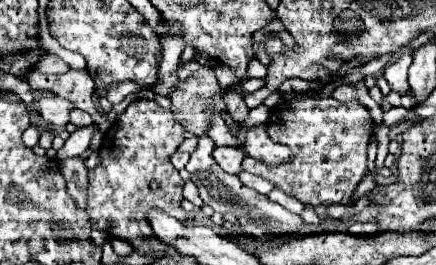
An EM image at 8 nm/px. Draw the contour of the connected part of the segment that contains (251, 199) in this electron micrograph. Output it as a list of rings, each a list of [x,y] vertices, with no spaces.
[[[208,135],[198,137],[198,145],[192,151],[190,161],[186,165],[186,171],[190,173],[192,181],[196,183],[204,203],[208,203],[218,213],[238,213],[238,225],[242,229],[242,235],[250,235],[260,241],[274,237],[274,235],[304,235],[304,223],[302,223],[300,215],[286,211],[278,203],[272,203],[266,195],[260,195],[254,189],[242,185],[236,175],[224,173],[212,157],[214,149],[216,149],[216,143]]]

